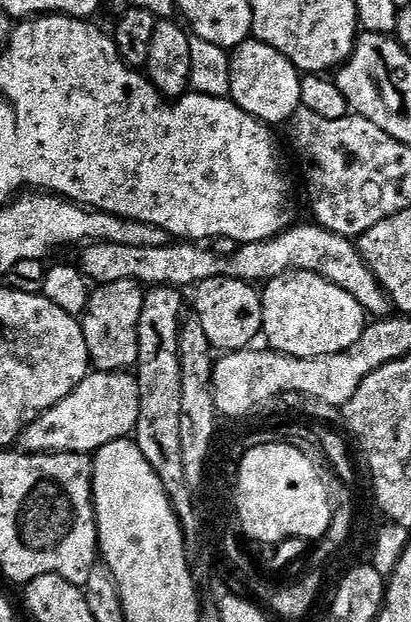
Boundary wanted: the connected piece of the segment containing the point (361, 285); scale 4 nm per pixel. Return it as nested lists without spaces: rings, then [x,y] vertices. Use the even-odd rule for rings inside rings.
[[[317,224],[291,225],[275,238],[263,242],[239,245],[234,254],[219,257],[212,248],[195,244],[190,240],[178,240],[168,246],[141,246],[120,242],[91,241],[81,247],[82,255],[77,265],[91,283],[108,285],[113,281],[132,280],[147,287],[173,286],[175,288],[197,287],[198,283],[223,274],[229,278],[243,278],[251,284],[265,284],[271,278],[287,270],[308,270],[344,288],[367,312],[371,319],[391,317],[392,301],[386,290],[364,260],[357,245],[351,239],[340,236]]]

